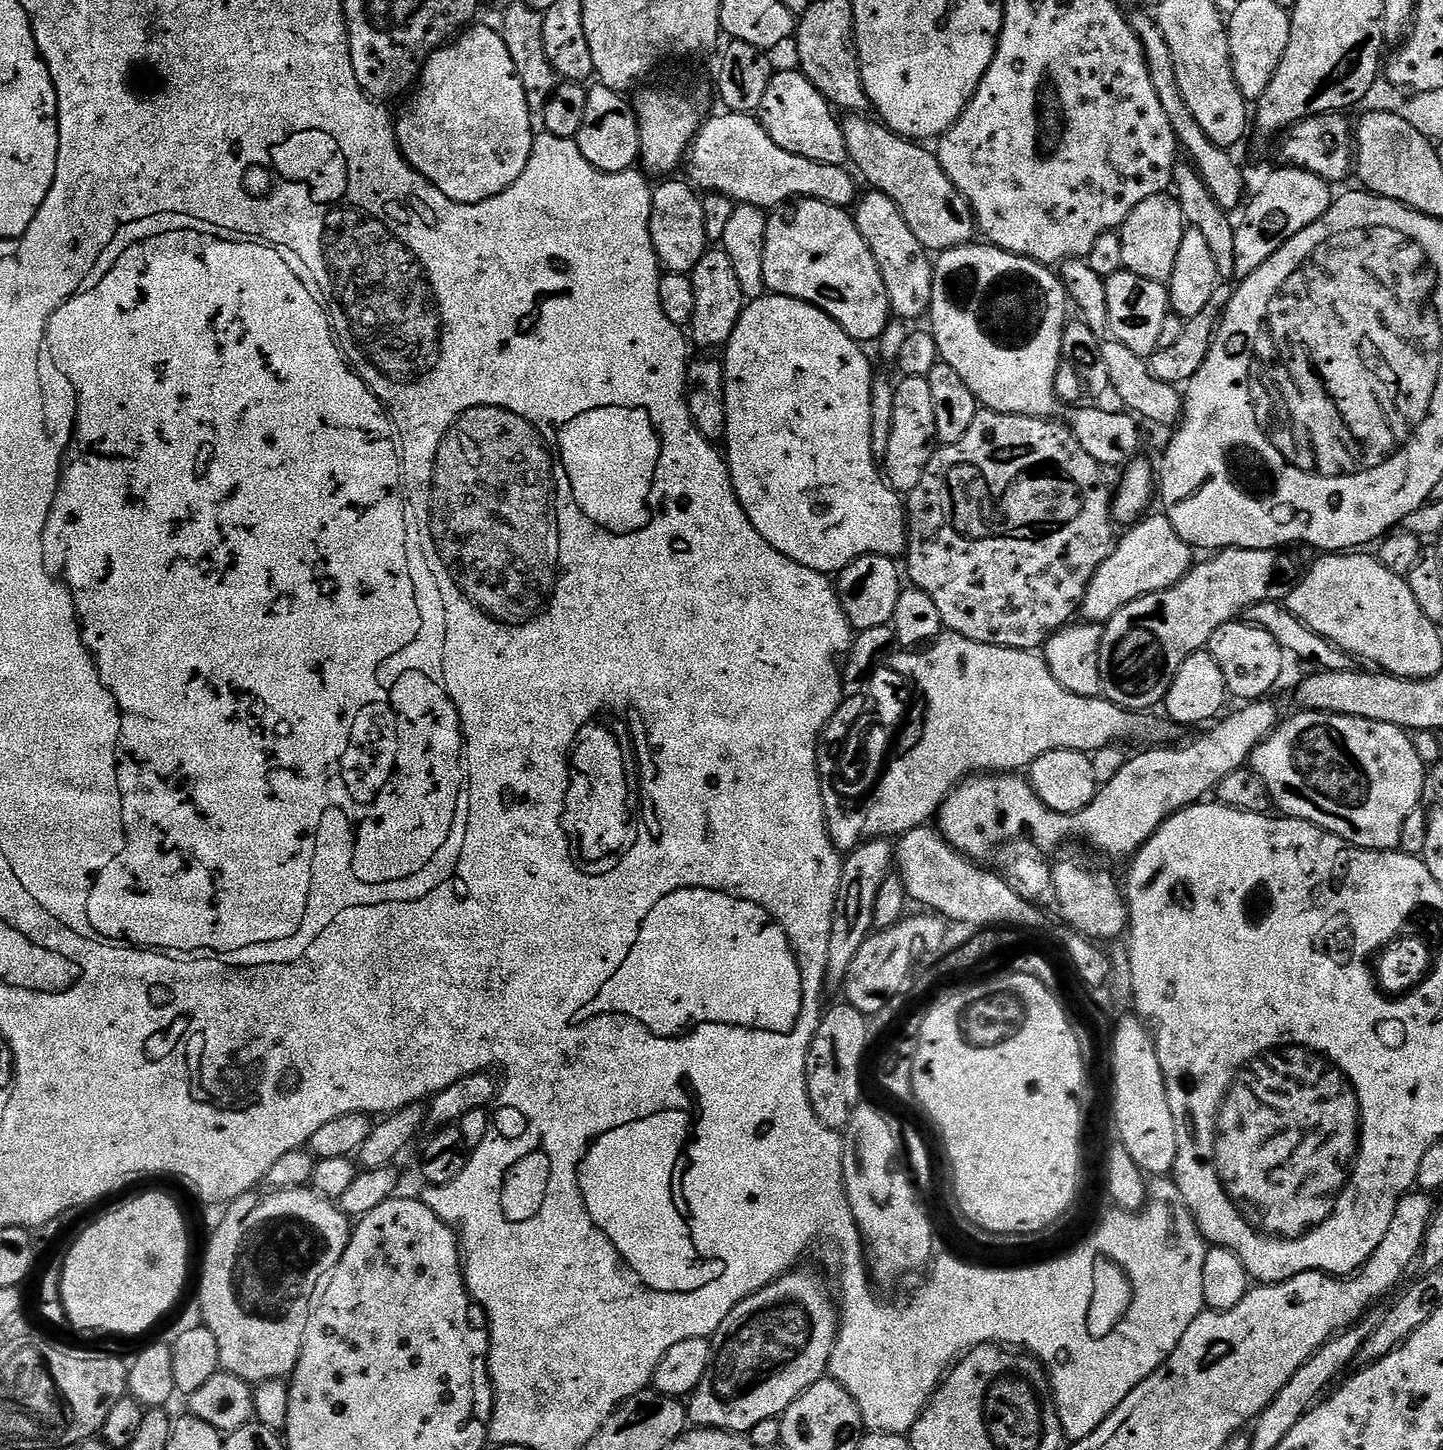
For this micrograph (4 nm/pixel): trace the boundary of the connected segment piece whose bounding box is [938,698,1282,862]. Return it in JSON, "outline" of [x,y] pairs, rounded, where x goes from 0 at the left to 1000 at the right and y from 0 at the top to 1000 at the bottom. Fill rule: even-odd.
{"outline":[[[877,481],[865,484],[857,491],[852,490],[848,496],[834,503],[838,505],[833,506],[824,513],[818,513],[816,516],[798,516],[782,523],[772,538],[760,546],[758,553],[743,563],[726,557],[709,534],[672,535],[654,551],[650,561],[650,573],[655,581],[674,594],[682,594],[681,593],[690,585],[709,577],[713,577],[719,582],[716,583],[723,589],[736,584],[739,579],[746,579],[752,579],[758,587],[771,593],[781,594],[813,560],[832,554],[836,546],[837,548],[842,547],[850,535],[867,525],[868,518],[888,497],[886,490],[880,483]]]}

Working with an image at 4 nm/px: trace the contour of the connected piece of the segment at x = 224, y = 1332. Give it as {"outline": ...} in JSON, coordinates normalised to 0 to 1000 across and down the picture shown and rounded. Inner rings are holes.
{"outline":[[[216,819],[175,821],[160,828],[157,834],[154,844],[146,852],[147,853],[144,855],[144,861],[141,863],[141,875],[139,877],[139,905],[141,907],[141,915],[144,916],[148,920],[148,923],[151,923],[151,934],[155,946],[162,948],[175,956],[181,954],[182,952],[202,950],[202,946],[205,944],[205,941],[208,938],[209,923],[211,921],[221,888],[224,883],[227,882],[233,874],[233,872],[236,870],[237,865],[244,853],[245,845],[242,839],[239,839],[231,828],[223,826],[220,822],[216,821]]]}

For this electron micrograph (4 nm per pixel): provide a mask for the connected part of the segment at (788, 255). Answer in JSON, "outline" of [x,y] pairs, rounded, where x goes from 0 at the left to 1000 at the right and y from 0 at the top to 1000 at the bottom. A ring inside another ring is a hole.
{"outline":[[[556,137],[541,141],[532,149],[528,186],[529,197],[533,202],[553,206],[567,211],[593,234],[608,235],[617,221],[615,203],[608,181],[606,181],[606,175],[603,170],[600,170],[600,164],[597,164],[590,146],[575,142],[569,138]]]}

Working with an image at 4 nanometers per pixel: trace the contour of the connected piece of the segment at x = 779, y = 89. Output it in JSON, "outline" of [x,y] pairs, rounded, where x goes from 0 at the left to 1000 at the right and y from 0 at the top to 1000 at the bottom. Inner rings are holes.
{"outline":[[[554,48],[538,49],[534,59],[531,59],[531,65],[525,75],[527,87],[539,101],[542,101],[542,103],[547,103],[547,106],[553,106],[564,112],[583,114],[588,110],[588,104],[585,89],[579,79],[580,78],[574,68]]]}

